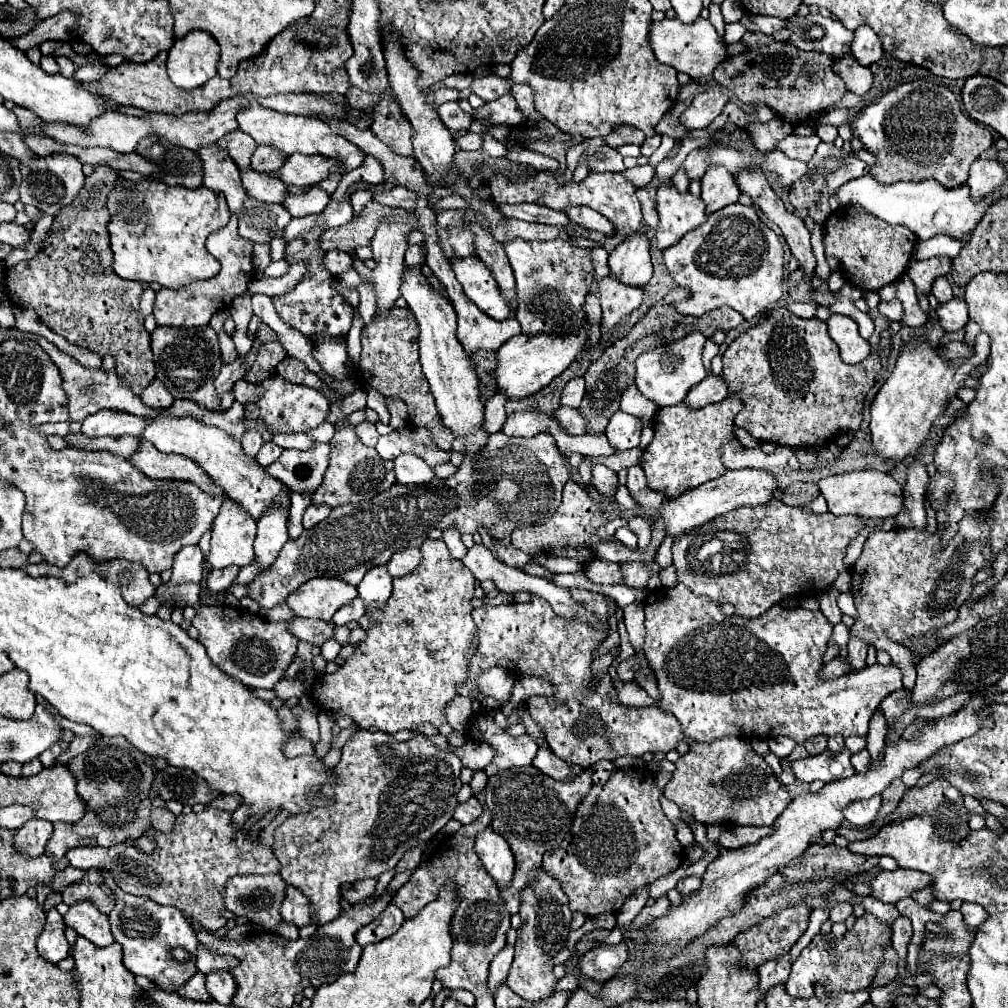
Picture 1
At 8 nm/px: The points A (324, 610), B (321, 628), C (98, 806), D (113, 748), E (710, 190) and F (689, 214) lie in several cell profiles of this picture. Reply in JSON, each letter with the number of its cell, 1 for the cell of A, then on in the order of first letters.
{"A":1,"B":2,"C":3,"D":3,"E":4,"F":5}

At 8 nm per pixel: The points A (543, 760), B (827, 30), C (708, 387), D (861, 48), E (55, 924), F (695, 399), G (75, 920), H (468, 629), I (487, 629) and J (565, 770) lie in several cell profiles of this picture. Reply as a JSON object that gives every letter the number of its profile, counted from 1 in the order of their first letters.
{"A":1,"B":2,"C":3,"D":4,"E":5,"F":3,"G":6,"H":7,"I":8,"J":1}

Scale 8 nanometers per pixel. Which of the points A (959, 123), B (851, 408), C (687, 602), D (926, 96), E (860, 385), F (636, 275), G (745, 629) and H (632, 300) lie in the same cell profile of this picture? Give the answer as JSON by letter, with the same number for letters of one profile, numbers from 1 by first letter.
{"A":1,"B":2,"C":3,"D":1,"E":2,"F":4,"G":3,"H":5}

